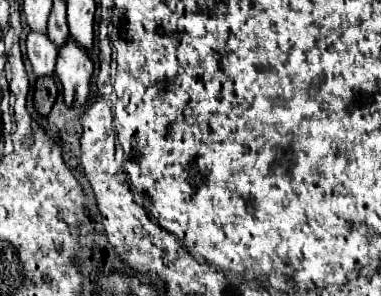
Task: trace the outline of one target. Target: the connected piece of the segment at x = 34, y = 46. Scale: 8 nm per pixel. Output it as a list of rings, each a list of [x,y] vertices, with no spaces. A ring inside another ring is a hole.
[[[29,32],[27,36],[27,58],[33,66],[35,76],[45,76],[55,72],[57,46],[49,40],[47,32]]]

